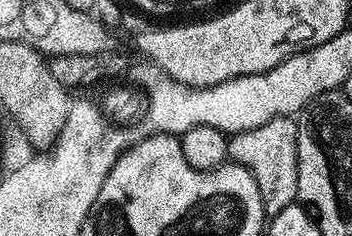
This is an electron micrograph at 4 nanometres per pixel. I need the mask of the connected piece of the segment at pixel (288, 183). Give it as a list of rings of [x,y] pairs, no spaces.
[[[274,118],[257,128],[241,130],[230,135],[227,144],[227,157],[236,166],[243,166],[253,176],[261,192],[263,213],[270,216],[281,212],[281,208],[296,205],[297,192],[297,132],[296,119]]]

